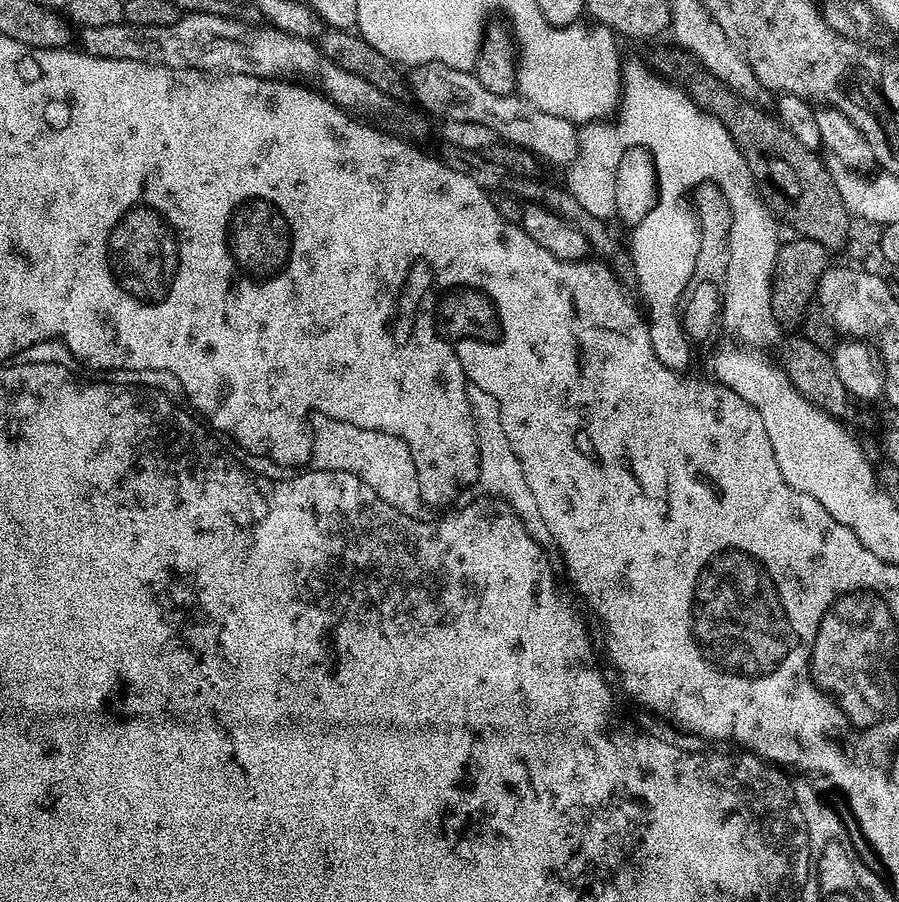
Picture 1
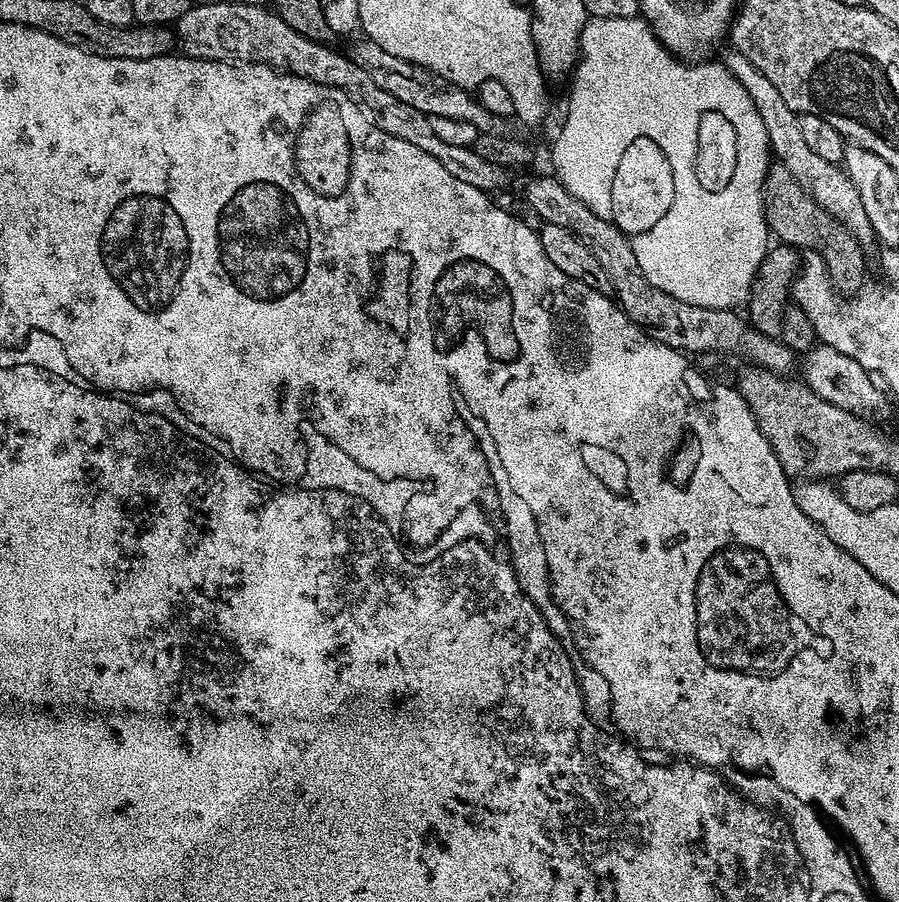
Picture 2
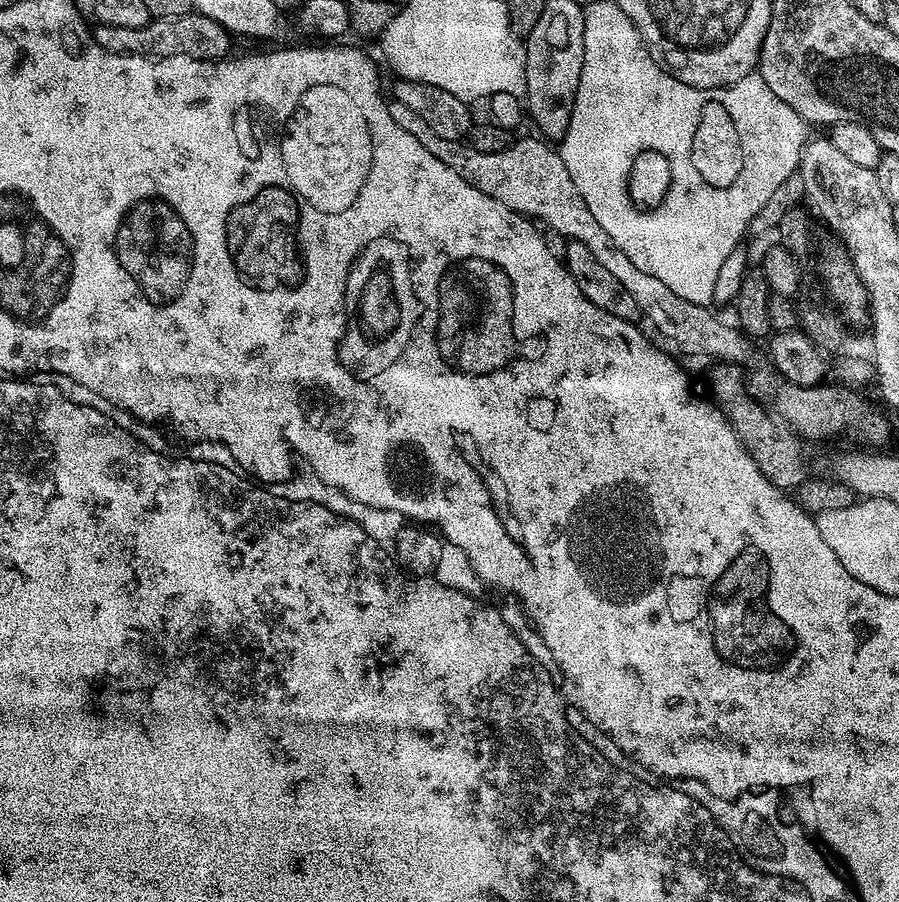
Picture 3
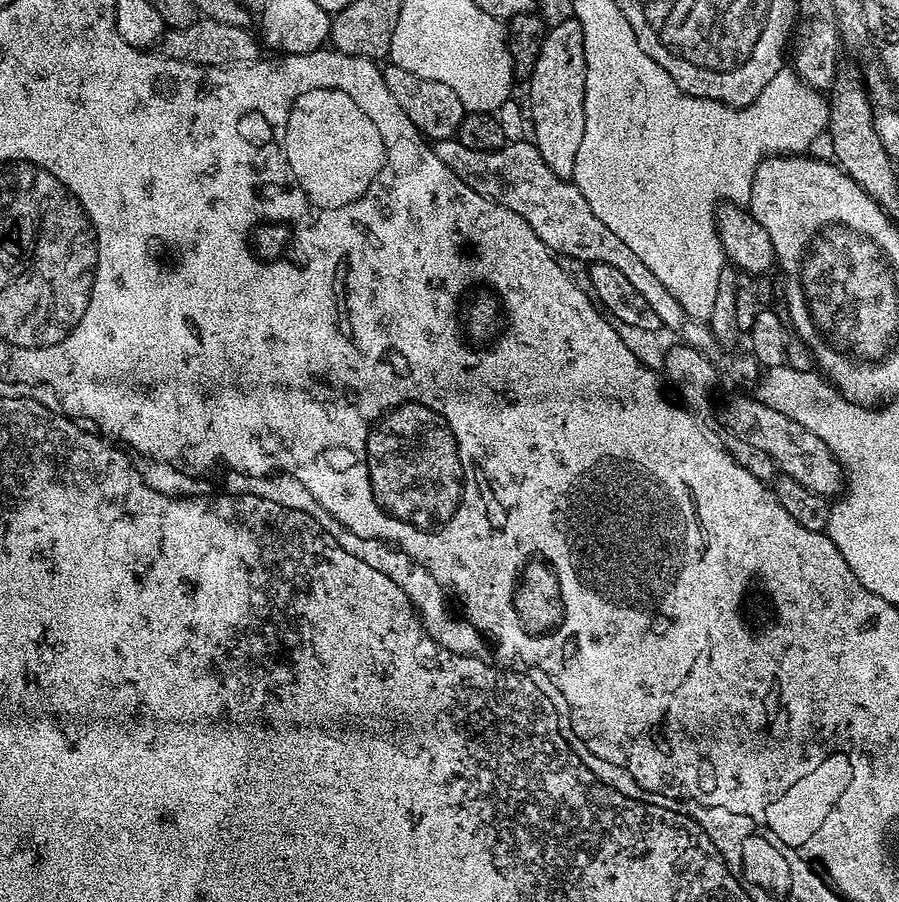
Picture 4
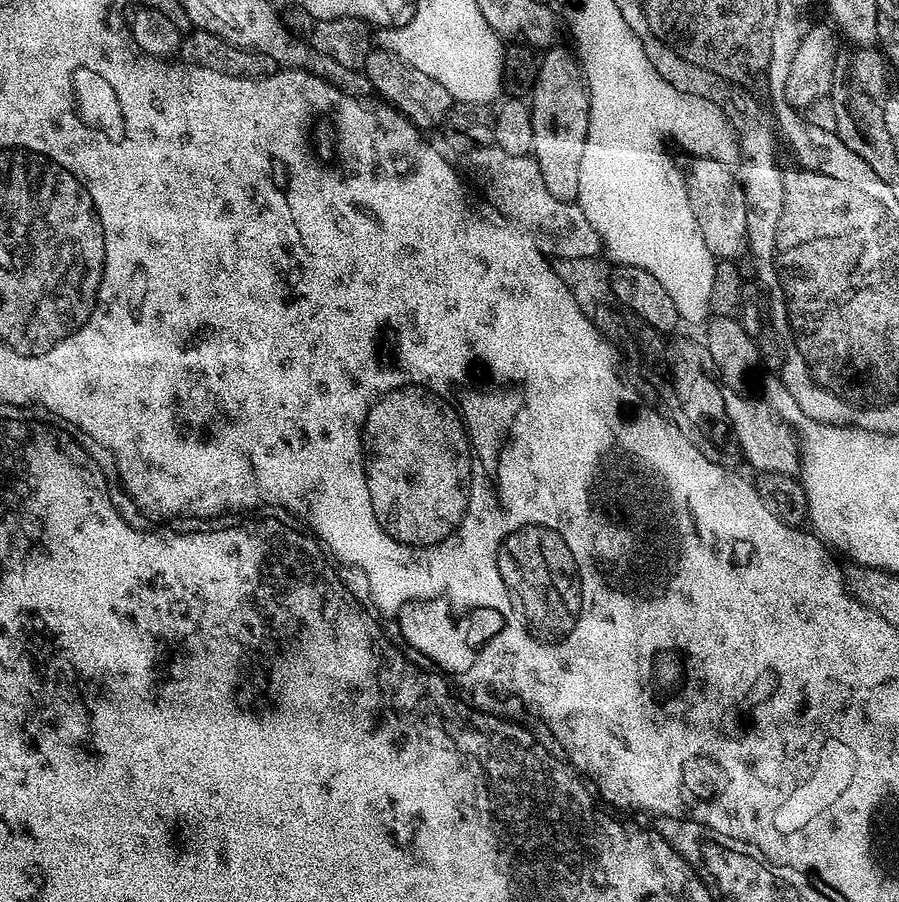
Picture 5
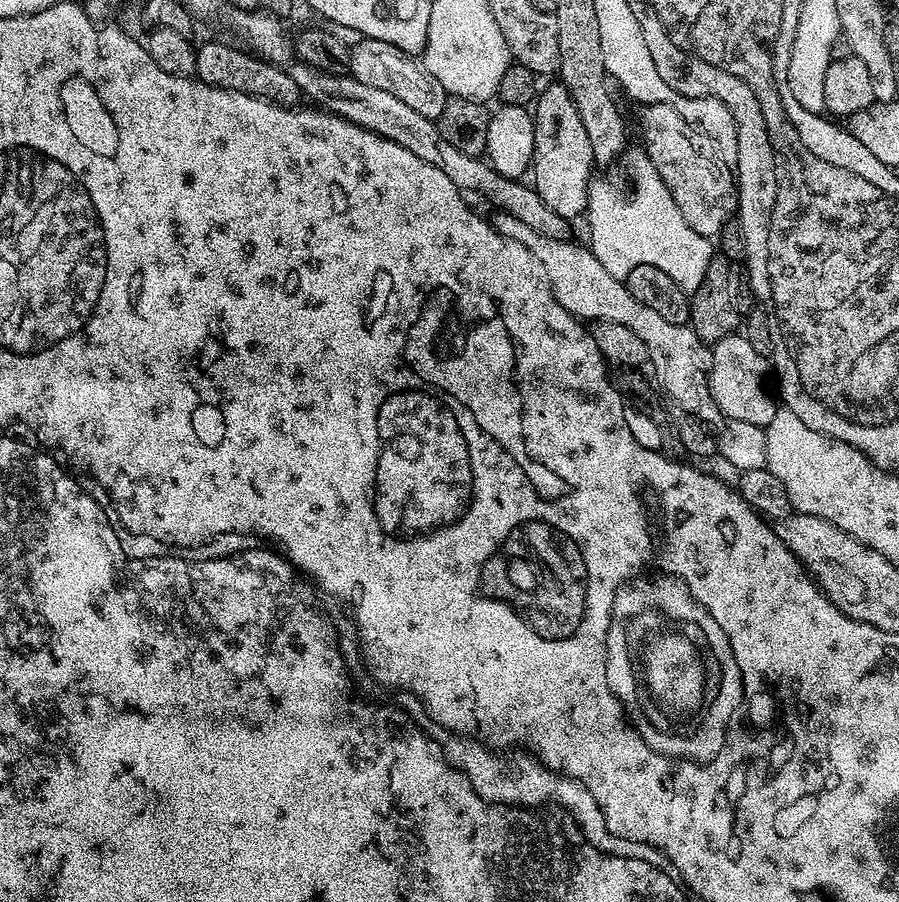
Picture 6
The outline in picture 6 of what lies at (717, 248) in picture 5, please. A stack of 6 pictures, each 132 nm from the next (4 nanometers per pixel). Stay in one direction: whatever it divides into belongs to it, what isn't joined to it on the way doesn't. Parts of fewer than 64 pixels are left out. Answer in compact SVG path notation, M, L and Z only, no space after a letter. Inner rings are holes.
M650 104L643 109L644 113L640 116L640 136L644 139L644 152L648 155L651 171L657 172L662 178L662 182L666 186L666 190L670 190L670 194L674 198L674 206L678 206L678 210L682 210L682 218L686 222L686 226L690 226L690 230L694 230L698 234L709 238L715 238L728 223L733 223L734 217L737 215L737 179L734 175L733 169L725 162L716 150L716 145L712 140L705 136L699 128L688 124L682 118L682 114L678 114L670 104Z

